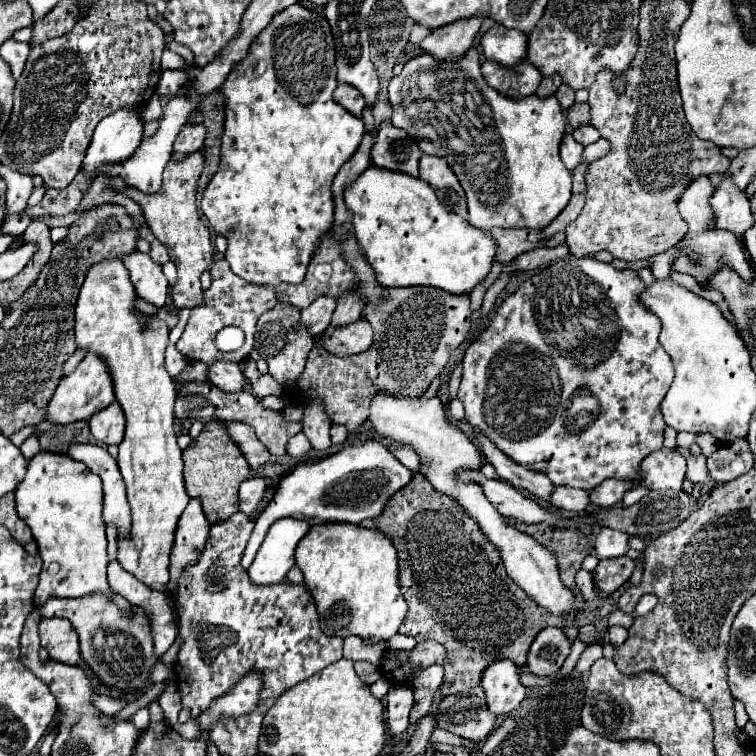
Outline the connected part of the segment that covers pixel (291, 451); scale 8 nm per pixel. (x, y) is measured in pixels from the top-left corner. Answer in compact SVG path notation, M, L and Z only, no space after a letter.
M300 432L300 434L296 434L296 436L292 436L288 442L286 442L286 454L288 456L302 456L302 454L306 454L310 450L310 442L308 442L308 438Z

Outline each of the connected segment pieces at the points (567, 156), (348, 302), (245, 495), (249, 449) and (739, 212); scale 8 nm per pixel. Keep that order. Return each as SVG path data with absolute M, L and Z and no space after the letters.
M566 134L560 144L560 158L568 170L574 170L582 162L582 152L584 152L584 146L578 144L572 138L572 134Z
M348 294L348 296L344 296L344 298L338 300L336 310L334 310L334 314L332 314L330 326L332 326L332 328L344 328L344 326L348 326L348 324L358 322L360 316L362 316L362 302L356 300L356 296Z
M254 474L248 480L244 480L240 484L240 510L250 516L262 502L264 492L266 492L266 482L262 476Z
M226 422L226 426L228 426L230 438L240 446L240 450L246 456L250 468L254 472L258 472L270 460L268 448L258 440L258 436L254 434L254 428L248 428L248 424Z
M724 176L720 186L714 188L708 202L714 214L714 228L728 230L736 236L742 236L746 228L752 226L750 202L744 196L744 190L736 188L730 176Z

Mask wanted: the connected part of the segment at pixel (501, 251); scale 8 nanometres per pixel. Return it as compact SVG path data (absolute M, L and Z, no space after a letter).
M492 228L490 234L498 246L498 252L496 252L498 262L508 262L522 252L528 252L540 246L558 246L566 241L565 232L558 232L556 236L540 240L542 230L532 230L532 228Z

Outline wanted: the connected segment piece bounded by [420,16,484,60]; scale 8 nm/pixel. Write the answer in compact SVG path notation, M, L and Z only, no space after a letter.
M472 16L472 18L464 18L452 24L440 26L420 42L420 48L436 56L438 60L448 58L450 54L462 54L472 48L472 42L480 32L482 22L484 22L482 16Z

